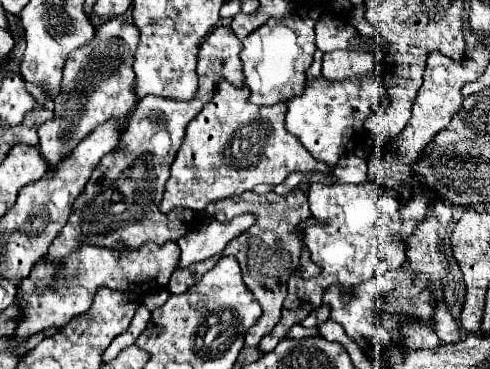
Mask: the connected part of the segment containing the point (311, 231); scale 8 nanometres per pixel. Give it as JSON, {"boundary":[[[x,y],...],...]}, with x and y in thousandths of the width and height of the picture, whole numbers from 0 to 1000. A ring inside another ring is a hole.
{"boundary":[[[765,493],[745,499],[639,499],[631,520],[631,564],[647,596],[667,596],[663,612],[627,618],[622,661],[635,683],[635,705],[655,721],[655,748],[643,759],[618,759],[614,748],[590,753],[590,797],[582,808],[578,856],[569,878],[533,921],[529,949],[553,954],[586,905],[598,878],[610,878],[651,824],[643,802],[659,797],[676,770],[720,780],[757,748],[782,743],[798,726],[818,726],[827,710],[827,661],[806,645],[818,618],[818,526]]]}

